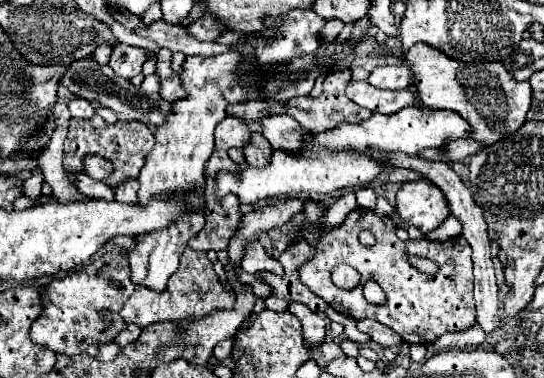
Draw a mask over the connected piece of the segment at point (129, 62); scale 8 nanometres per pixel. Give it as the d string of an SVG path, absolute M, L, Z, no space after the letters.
M116 44L112 48L112 56L108 66L116 72L120 78L132 78L142 72L142 64L146 60L144 48L134 48L128 44Z

